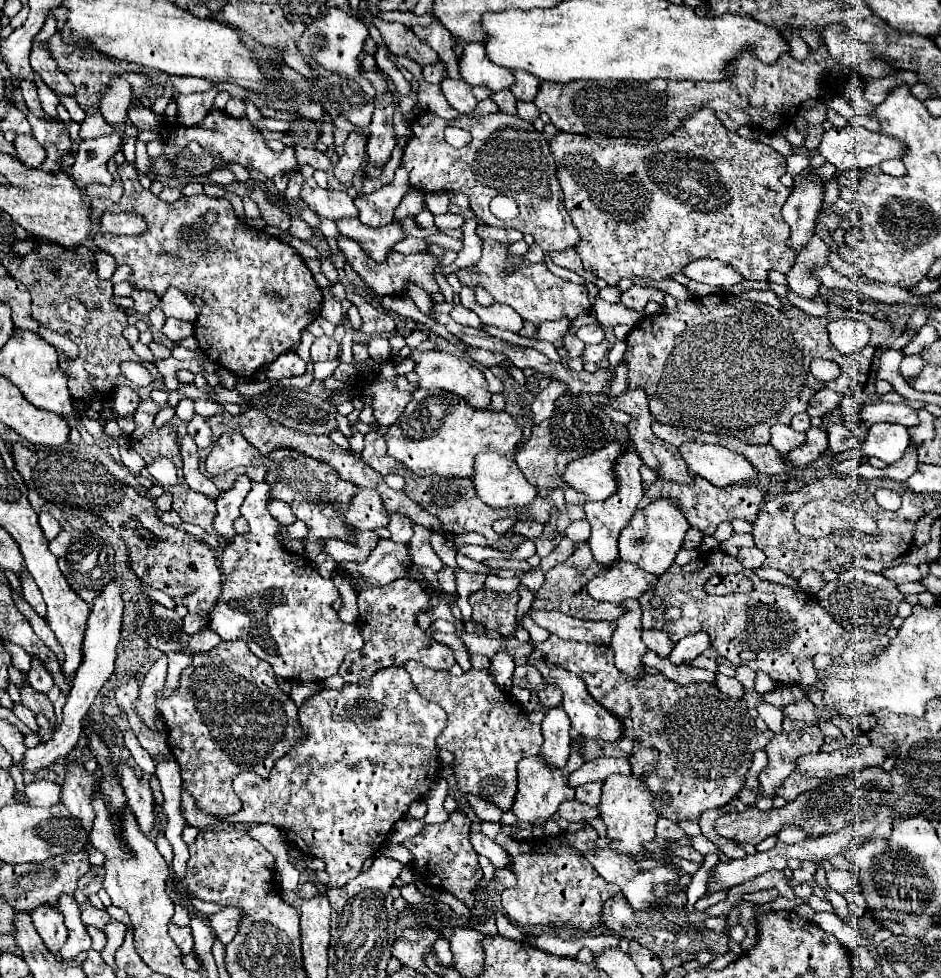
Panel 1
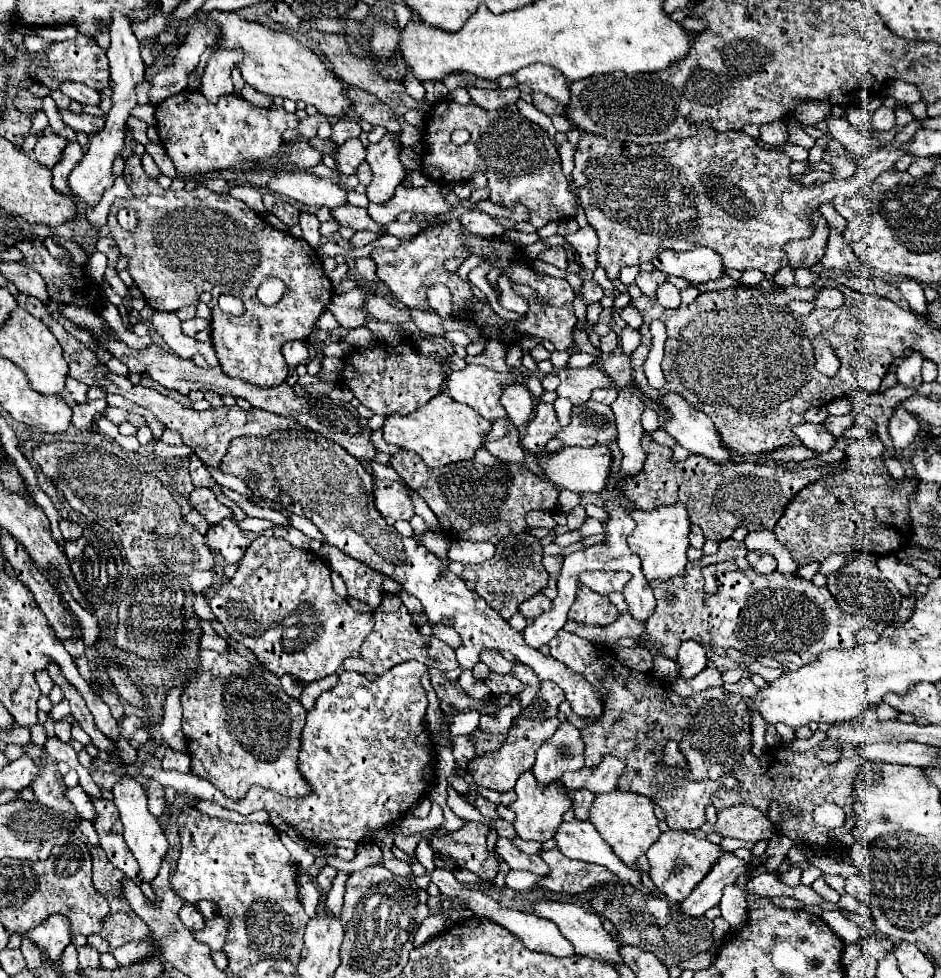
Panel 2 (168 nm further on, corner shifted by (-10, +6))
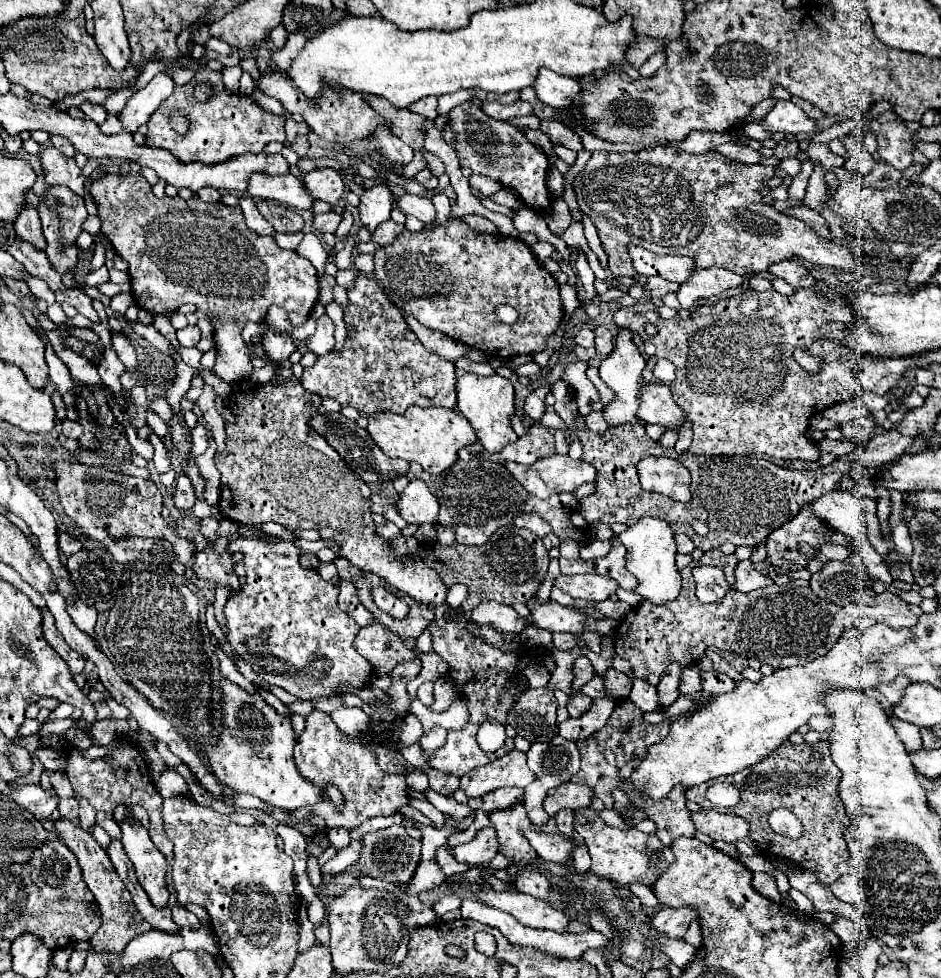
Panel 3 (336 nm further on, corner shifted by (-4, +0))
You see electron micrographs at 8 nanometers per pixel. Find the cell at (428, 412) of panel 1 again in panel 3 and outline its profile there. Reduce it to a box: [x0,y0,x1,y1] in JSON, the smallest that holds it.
[367,406,477,474]

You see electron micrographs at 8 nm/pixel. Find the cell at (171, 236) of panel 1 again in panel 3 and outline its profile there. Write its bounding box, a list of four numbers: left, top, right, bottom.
[91,174,319,384]

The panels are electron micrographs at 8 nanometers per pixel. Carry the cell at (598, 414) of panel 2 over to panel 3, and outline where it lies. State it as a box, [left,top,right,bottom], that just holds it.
[585,412,607,434]

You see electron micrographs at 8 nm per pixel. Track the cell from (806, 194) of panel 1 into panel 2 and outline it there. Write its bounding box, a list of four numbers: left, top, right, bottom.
[783,210,829,268]

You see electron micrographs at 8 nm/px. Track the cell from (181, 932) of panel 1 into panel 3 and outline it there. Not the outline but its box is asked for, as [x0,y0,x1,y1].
[173,908,201,930]

